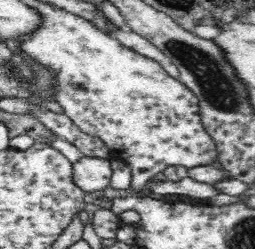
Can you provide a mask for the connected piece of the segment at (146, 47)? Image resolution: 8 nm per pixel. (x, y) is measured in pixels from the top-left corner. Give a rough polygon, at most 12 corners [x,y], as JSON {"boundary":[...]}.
{"boundary":[[128,29],[108,30],[112,39],[159,63],[173,79],[179,70],[149,40]]}

